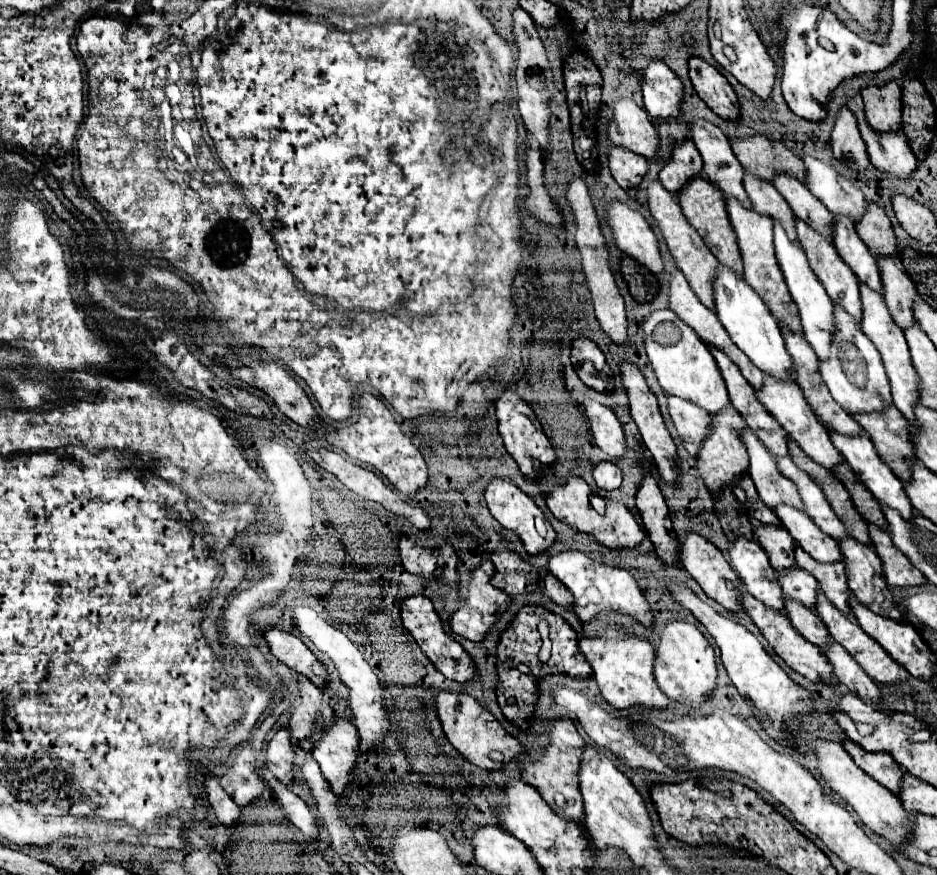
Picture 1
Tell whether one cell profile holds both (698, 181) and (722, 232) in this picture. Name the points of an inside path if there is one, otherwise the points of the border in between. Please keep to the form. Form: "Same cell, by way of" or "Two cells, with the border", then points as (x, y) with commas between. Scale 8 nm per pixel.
Same cell, by way of (715, 228)

